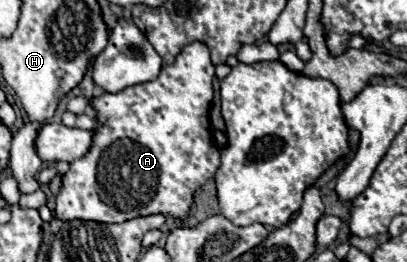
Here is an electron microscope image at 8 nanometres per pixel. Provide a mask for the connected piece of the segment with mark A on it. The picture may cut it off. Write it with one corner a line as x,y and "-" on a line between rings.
188,44
184,48
184,52
180,52
180,56
174,60
172,66
164,66
160,76
152,82
144,82
144,84
136,84
136,86
130,86
118,94
102,94
102,96
96,96
92,98
92,108
96,110
96,116
100,120
100,128
96,130
94,134
94,142
92,142
92,148
86,156
70,162
70,170
62,176
62,186
60,186
60,192
56,194
56,218
60,220
94,220
94,222
102,222
102,224
112,224
112,222
126,222
126,220
132,220
132,218
138,218
138,216
148,216
148,214
168,214
168,216
174,216
174,218
184,218
188,214
188,208
192,204
192,194
204,186
214,174
216,170
220,168
220,150
214,142
214,136
212,136
212,124
210,124
210,102
212,102
212,78
214,78
214,64
210,60
210,50
206,48
206,44

